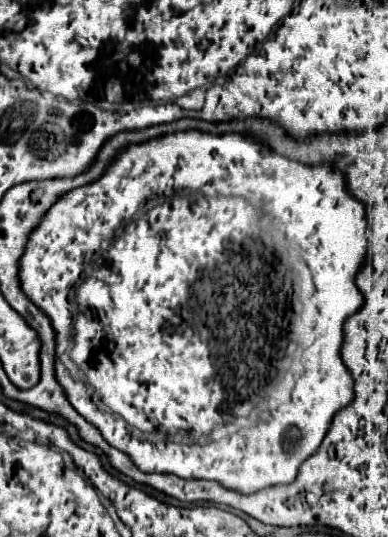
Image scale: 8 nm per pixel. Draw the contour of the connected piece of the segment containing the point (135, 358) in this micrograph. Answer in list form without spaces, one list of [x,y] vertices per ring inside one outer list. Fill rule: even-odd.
[[[184,131],[184,133],[158,137],[158,139],[142,143],[142,145],[130,145],[128,149],[118,153],[118,159],[110,165],[110,169],[106,171],[106,175],[100,181],[62,195],[60,201],[46,213],[42,223],[30,235],[26,253],[20,261],[20,285],[22,285],[22,291],[28,295],[28,299],[34,305],[38,305],[50,317],[52,327],[58,333],[56,375],[58,375],[60,385],[64,387],[64,393],[66,393],[68,401],[74,405],[74,409],[80,415],[84,415],[88,421],[92,421],[92,423],[96,423],[96,427],[100,427],[104,439],[110,445],[114,443],[116,449],[122,449],[124,453],[128,453],[132,457],[132,461],[138,465],[138,469],[142,469],[142,471],[174,473],[174,475],[184,477],[184,479],[190,479],[190,477],[194,477],[194,479],[212,479],[212,481],[220,481],[228,489],[236,489],[240,493],[254,493],[254,491],[260,491],[260,489],[270,487],[270,485],[280,485],[280,483],[294,481],[294,477],[298,473],[298,465],[306,457],[310,457],[318,449],[318,445],[322,443],[334,413],[338,409],[346,407],[354,397],[352,377],[350,377],[348,369],[342,365],[338,349],[340,349],[340,343],[342,343],[342,323],[344,323],[344,319],[350,317],[358,307],[362,307],[364,297],[362,297],[360,289],[354,285],[354,277],[356,277],[362,261],[366,259],[366,251],[368,251],[368,215],[366,215],[366,209],[364,209],[362,203],[358,203],[356,199],[352,199],[344,191],[344,177],[338,171],[330,169],[328,165],[310,167],[310,165],[296,163],[292,159],[286,159],[282,155],[266,151],[264,147],[260,147],[256,141],[252,141],[248,137],[240,137],[240,135],[214,137],[214,135],[208,135],[208,133]],[[184,191],[202,191],[202,195],[198,196],[196,201],[192,201],[192,199],[186,199],[188,195],[184,195]],[[154,197],[162,197],[162,203],[154,205],[148,211],[146,217],[136,219],[136,215]],[[102,241],[110,241],[112,245],[106,253],[106,259],[98,267],[92,267],[92,257],[102,251]],[[246,279],[248,279],[248,309],[246,309],[246,301],[242,301],[242,295],[240,295],[242,291],[246,293],[246,285],[240,285],[240,283],[246,283]],[[72,297],[74,297],[74,305],[76,305],[76,311],[78,311],[76,317],[72,315],[74,313],[72,311]],[[73,334],[74,349],[82,347],[84,351],[88,351],[88,363],[84,365],[86,383],[94,385],[98,389],[98,395],[106,403],[108,411],[114,411],[116,415],[100,409],[94,403],[92,393],[88,391],[86,383],[74,379],[76,369],[68,367],[70,357],[76,363],[76,353],[74,353],[74,349],[71,351]],[[238,343],[248,343],[248,361],[244,357],[246,351],[240,353],[240,349],[236,347]],[[220,385],[226,391],[226,407],[228,407],[228,395],[230,397],[234,395],[234,399],[232,399],[234,407],[226,409],[226,417],[228,417],[228,411],[230,411],[236,417],[241,418],[241,424],[236,424],[236,429],[224,429],[224,431],[223,429],[214,429],[209,434],[215,434],[214,439],[209,439],[204,444],[178,443],[176,445],[176,443],[164,443],[164,441],[146,441],[146,437],[138,437],[136,433],[132,433],[136,429],[138,431],[160,429],[160,431],[168,431],[168,433],[192,431],[196,435],[202,435],[202,433],[210,431],[214,425],[220,423],[220,413],[218,413],[220,411],[220,397],[222,397]],[[250,432],[258,432],[258,443],[248,443],[246,441]]]

